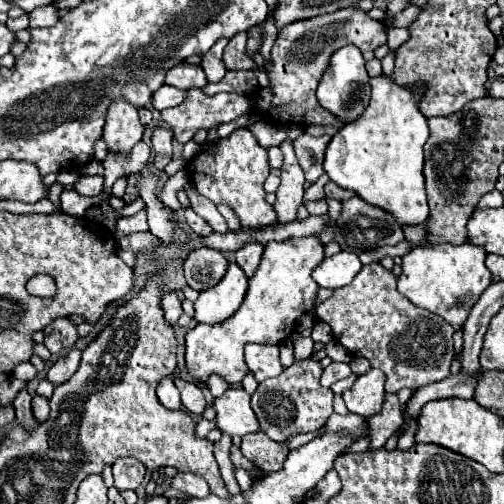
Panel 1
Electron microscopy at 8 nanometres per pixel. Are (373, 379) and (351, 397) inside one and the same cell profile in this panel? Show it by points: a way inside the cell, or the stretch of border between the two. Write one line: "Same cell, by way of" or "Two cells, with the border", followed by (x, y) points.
Same cell, by way of (366, 393)

